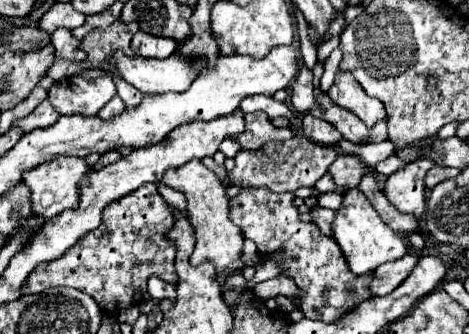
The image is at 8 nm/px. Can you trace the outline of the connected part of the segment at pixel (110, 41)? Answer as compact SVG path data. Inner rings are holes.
M116 20L108 28L94 28L92 32L88 32L82 38L78 48L82 48L88 54L88 62L92 64L92 68L110 70L110 66L106 66L106 58L110 56L112 50L120 48L126 54L134 54L130 48L130 40L136 30L138 30L136 22L124 24L124 22Z

